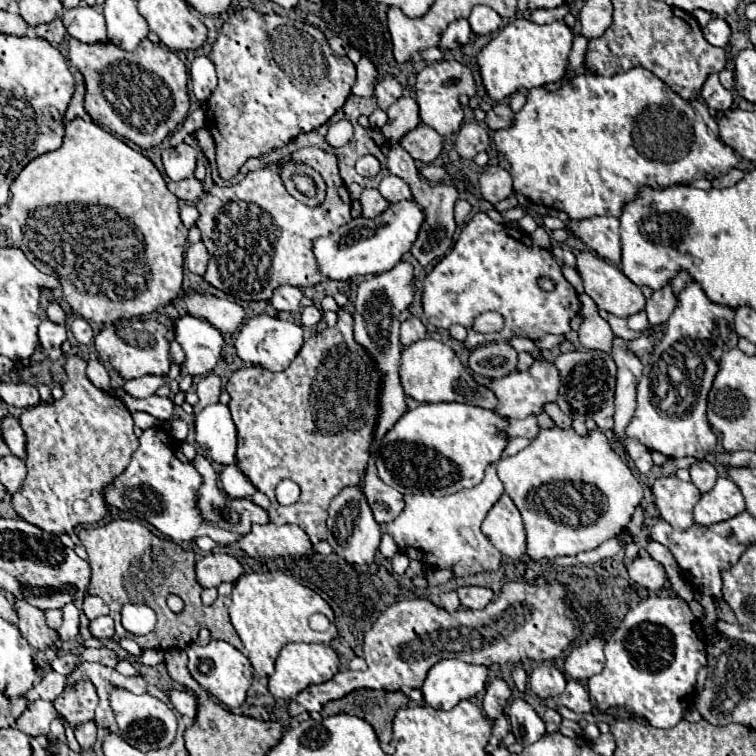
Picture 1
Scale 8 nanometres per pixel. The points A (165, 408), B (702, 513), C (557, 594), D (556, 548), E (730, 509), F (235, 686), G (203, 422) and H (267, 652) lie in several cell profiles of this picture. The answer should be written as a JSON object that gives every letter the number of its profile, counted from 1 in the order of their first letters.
{"A":1,"B":2,"C":3,"D":4,"E":2,"F":5,"G":6,"H":7}

